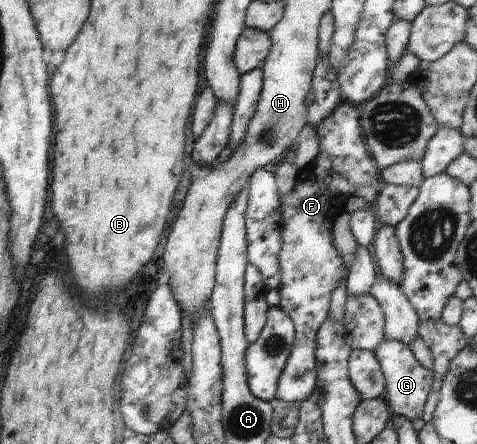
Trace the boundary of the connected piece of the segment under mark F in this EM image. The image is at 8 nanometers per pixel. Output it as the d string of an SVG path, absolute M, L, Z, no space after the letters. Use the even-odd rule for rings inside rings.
M344 100L337 105L337 109L317 127L319 151L315 158L298 172L293 189L287 193L287 197L279 197L280 221L279 233L281 233L281 249L279 249L279 287L280 301L278 307L291 319L296 335L287 364L280 376L275 399L303 404L315 390L316 362L315 347L316 334L319 327L330 317L330 298L339 281L347 277L341 257L333 245L332 229L333 218L344 211L345 202L355 195L359 187L373 187L377 193L381 193L386 181L378 173L379 168L368 155L361 129L361 113L359 107L351 105Z

